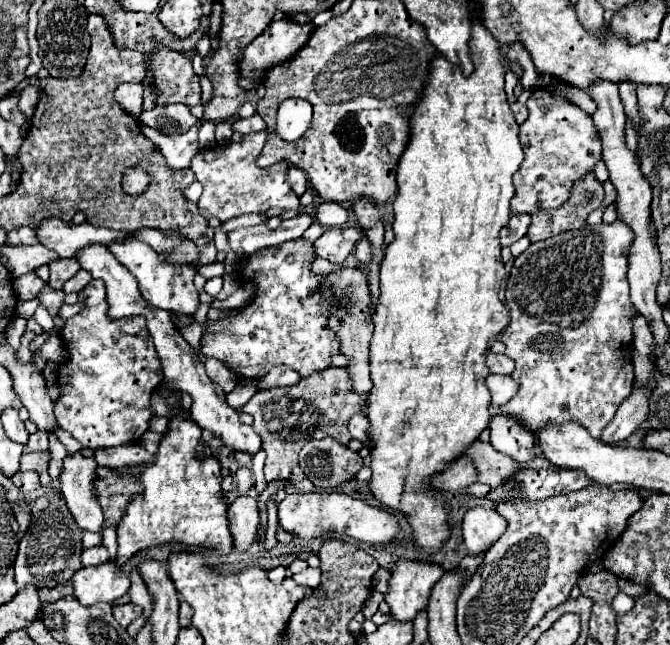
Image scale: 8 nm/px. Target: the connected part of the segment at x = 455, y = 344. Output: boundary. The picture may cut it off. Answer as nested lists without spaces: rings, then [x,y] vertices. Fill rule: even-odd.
[[[476,19],[472,23],[472,41],[470,41],[470,51],[472,51],[472,61],[476,65],[476,71],[470,77],[464,77],[460,67],[452,65],[444,57],[436,57],[432,61],[432,75],[428,79],[426,91],[422,101],[416,105],[416,111],[410,119],[410,143],[406,151],[400,157],[398,163],[398,197],[394,201],[394,235],[396,239],[386,247],[384,259],[380,263],[380,299],[376,305],[376,315],[374,315],[374,335],[370,341],[370,369],[372,369],[372,391],[368,395],[368,407],[364,415],[370,421],[368,427],[368,447],[372,455],[372,477],[370,477],[370,493],[374,499],[378,499],[382,505],[388,505],[394,511],[402,511],[404,517],[408,519],[412,527],[412,543],[418,551],[424,553],[438,553],[442,545],[450,539],[450,525],[448,525],[448,513],[450,505],[444,501],[444,497],[432,489],[430,481],[436,473],[442,473],[444,467],[456,459],[460,459],[472,441],[478,441],[480,433],[488,427],[490,423],[490,391],[486,387],[486,377],[490,375],[486,367],[486,355],[490,353],[490,345],[498,339],[498,335],[508,327],[510,323],[510,311],[504,307],[504,303],[498,299],[498,289],[504,277],[504,263],[500,259],[500,239],[498,233],[500,229],[508,223],[510,219],[510,199],[514,197],[514,185],[512,185],[512,175],[518,171],[524,159],[522,145],[518,141],[518,123],[514,121],[514,115],[510,111],[510,105],[506,101],[504,93],[504,69],[502,69],[502,55],[500,55],[500,45],[498,41],[492,39],[492,35],[480,25],[482,21]]]

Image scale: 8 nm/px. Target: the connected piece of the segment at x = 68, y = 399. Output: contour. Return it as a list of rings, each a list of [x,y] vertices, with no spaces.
[[[92,279],[78,297],[86,307],[66,319],[62,329],[62,341],[70,353],[70,361],[62,365],[58,375],[60,399],[54,403],[56,421],[90,449],[140,441],[154,417],[150,397],[160,383],[160,359],[156,357],[146,321],[144,317],[128,317],[128,321],[108,317],[104,283],[100,279]]]

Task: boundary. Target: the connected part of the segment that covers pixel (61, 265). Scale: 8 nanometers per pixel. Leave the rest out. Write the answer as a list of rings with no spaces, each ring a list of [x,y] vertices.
[[[58,259],[58,261],[50,263],[48,267],[50,267],[50,281],[48,281],[48,285],[52,289],[62,289],[62,285],[70,277],[74,277],[78,273],[78,269],[80,269],[76,259]]]

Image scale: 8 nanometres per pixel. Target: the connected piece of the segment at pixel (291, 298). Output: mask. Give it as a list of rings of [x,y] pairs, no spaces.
[[[300,247],[294,255],[286,255],[290,259],[272,259],[274,249],[262,249],[244,259],[238,267],[238,277],[242,281],[250,281],[256,285],[256,297],[244,307],[240,307],[234,315],[208,321],[206,333],[200,341],[202,353],[206,357],[214,357],[222,361],[226,367],[230,367],[238,377],[246,379],[260,379],[264,377],[272,367],[276,365],[288,365],[296,369],[302,377],[310,377],[312,373],[324,371],[330,367],[330,361],[336,353],[340,353],[340,339],[328,329],[328,309],[324,309],[324,297],[320,295],[320,285],[326,275],[316,275],[312,273],[312,263],[316,259],[314,249],[308,249],[312,253],[304,255],[300,253]]]

